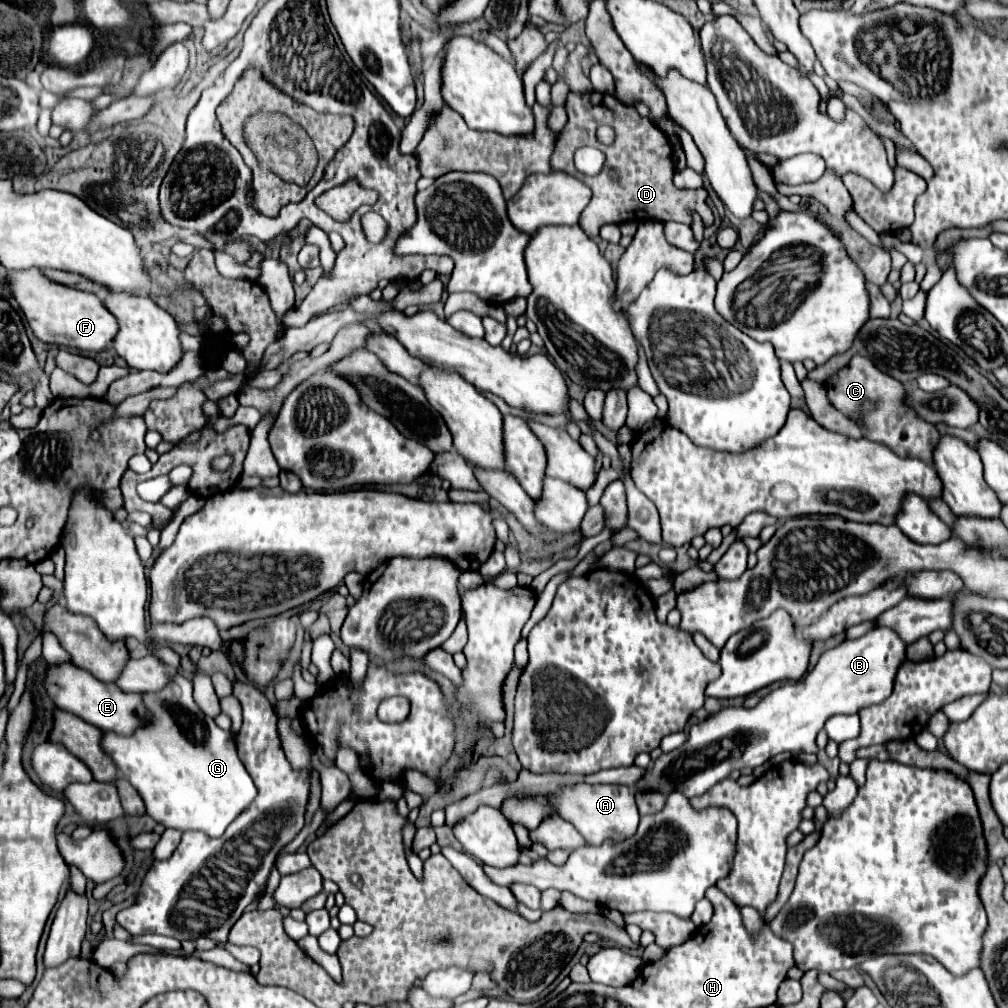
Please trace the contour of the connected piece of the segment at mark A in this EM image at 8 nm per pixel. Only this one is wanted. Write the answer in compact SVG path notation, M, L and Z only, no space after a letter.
M576 784L572 788L562 788L556 794L554 806L558 808L558 814L574 824L574 828L590 842L592 846L600 846L606 840L626 840L628 836L636 834L636 824L640 822L640 814L636 808L636 802L632 798L632 792L628 786L616 786L616 784Z

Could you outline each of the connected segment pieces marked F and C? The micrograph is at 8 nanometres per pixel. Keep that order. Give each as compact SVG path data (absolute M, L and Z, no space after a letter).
M30 268L24 272L10 272L10 288L14 292L16 302L20 304L28 324L34 334L46 342L56 346L80 348L84 352L104 352L118 332L116 318L104 308L104 302L92 292L80 292L74 288L66 288L62 284L50 282L40 274L38 268Z
M856 356L850 362L852 364L848 364L844 370L832 376L832 380L826 382L828 398L832 400L832 404L848 418L862 414L864 438L886 444L898 456L912 456L932 464L934 448L940 442L940 432L932 424L926 424L916 414L912 414L912 410L908 412L902 402L906 388L898 380L892 380L892 376L876 370L874 364L864 356Z

